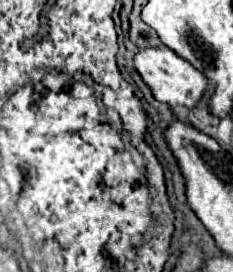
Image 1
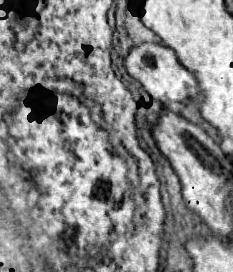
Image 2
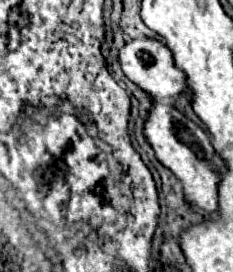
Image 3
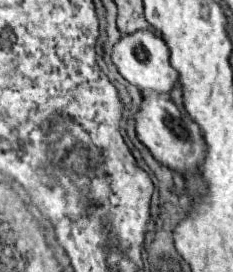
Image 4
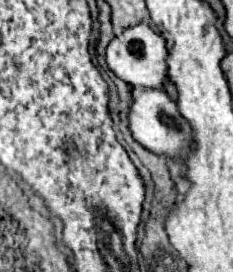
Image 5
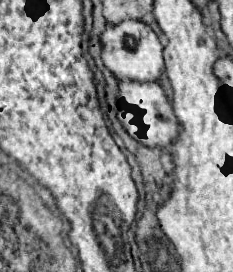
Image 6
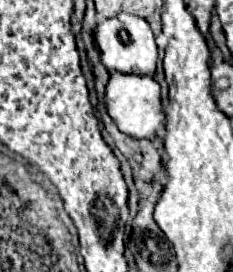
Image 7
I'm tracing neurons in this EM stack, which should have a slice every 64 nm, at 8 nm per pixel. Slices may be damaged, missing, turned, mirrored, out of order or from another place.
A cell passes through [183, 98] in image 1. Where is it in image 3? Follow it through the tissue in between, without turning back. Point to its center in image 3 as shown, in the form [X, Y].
[146, 62]

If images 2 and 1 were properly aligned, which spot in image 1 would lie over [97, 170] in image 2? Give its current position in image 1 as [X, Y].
[97, 170]

